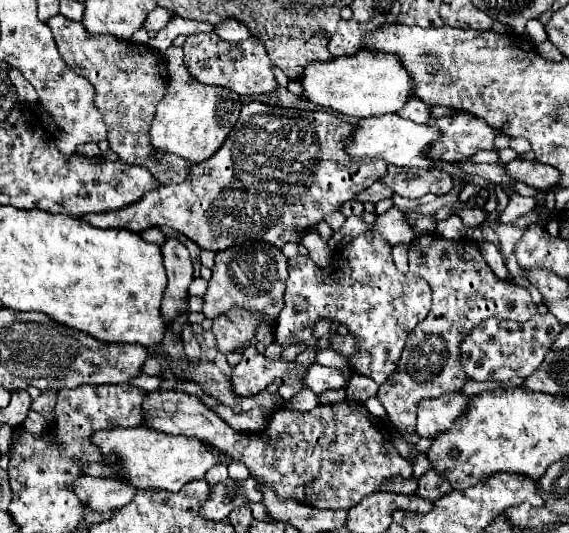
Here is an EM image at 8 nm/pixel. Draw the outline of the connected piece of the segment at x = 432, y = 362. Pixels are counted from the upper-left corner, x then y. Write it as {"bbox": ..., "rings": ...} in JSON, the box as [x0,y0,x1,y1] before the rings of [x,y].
{"bbox":[377,233,537,435],"rings":[[[439,233],[417,235],[409,245],[409,271],[429,283],[433,305],[425,321],[411,331],[395,375],[391,375],[377,393],[387,417],[405,435],[415,433],[415,413],[421,399],[459,393],[469,381],[467,375],[463,375],[463,363],[459,363],[459,343],[467,337],[467,331],[487,317],[525,323],[537,313],[529,289],[509,279],[499,279],[481,257],[479,245],[469,237],[443,239]]]}

